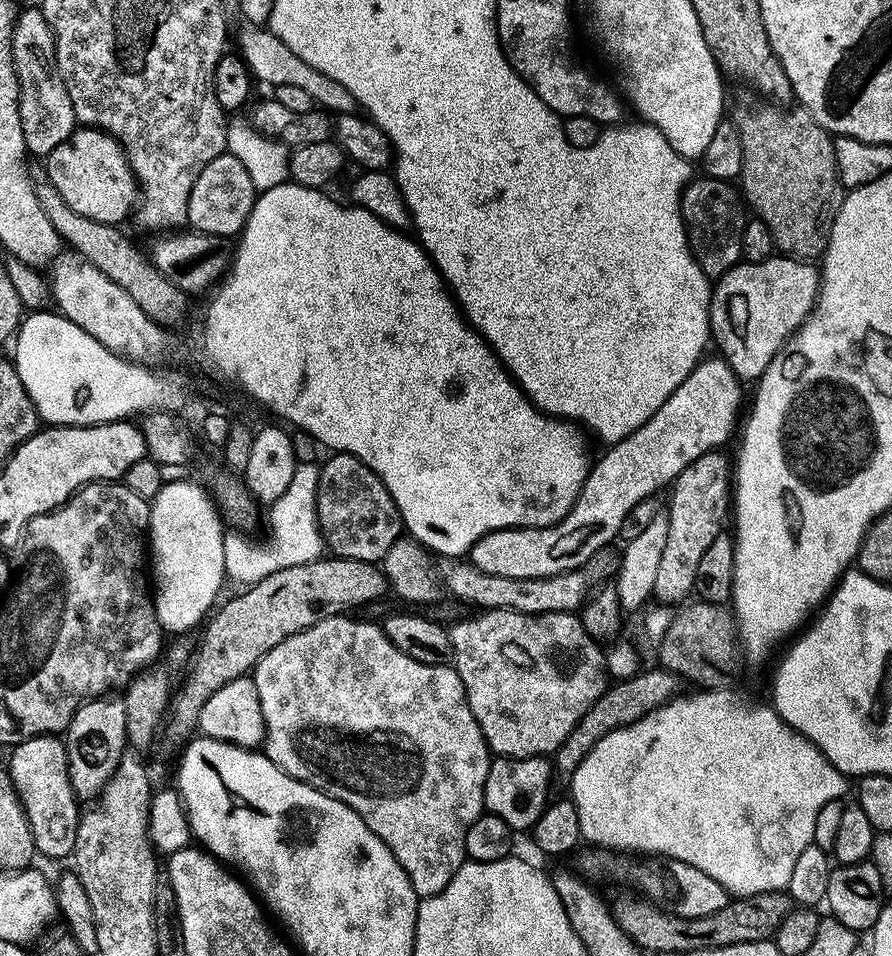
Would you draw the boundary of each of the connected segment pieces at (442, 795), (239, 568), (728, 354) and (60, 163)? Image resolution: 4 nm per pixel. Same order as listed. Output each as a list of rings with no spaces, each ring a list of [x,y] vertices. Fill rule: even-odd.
[[[351,615],[331,616],[274,646],[274,650],[267,652],[256,663],[250,679],[256,684],[258,690],[258,702],[261,704],[261,714],[264,719],[266,735],[262,743],[262,751],[268,759],[276,763],[286,774],[294,779],[333,796],[338,802],[350,806],[390,846],[394,858],[406,870],[410,878],[410,886],[414,886],[417,897],[433,896],[443,890],[454,878],[454,874],[464,863],[464,843],[466,842],[466,830],[485,811],[484,787],[486,786],[486,774],[490,770],[493,757],[488,751],[488,743],[466,702],[466,694],[462,686],[462,678],[458,678],[455,667],[448,664],[427,664],[410,658],[410,654],[402,654],[394,642],[384,633],[379,623],[370,624],[364,620],[351,620]]]
[[[297,463],[294,470],[294,477],[290,480],[290,485],[282,494],[282,497],[275,500],[269,507],[270,532],[274,540],[270,541],[268,547],[259,548],[256,544],[251,544],[248,540],[243,540],[240,536],[232,534],[224,537],[224,566],[226,576],[229,581],[241,580],[244,586],[257,584],[262,578],[276,573],[280,569],[286,569],[294,565],[304,565],[306,562],[321,559],[326,545],[323,536],[319,532],[319,525],[316,523],[316,492],[319,467],[312,463]]]
[[[773,254],[769,260],[753,264],[739,262],[715,281],[710,306],[710,336],[714,344],[720,347],[719,355],[732,367],[741,382],[759,381],[760,375],[768,369],[772,359],[779,352],[785,351],[784,343],[787,340],[789,343],[804,325],[812,309],[816,307],[816,298],[819,295],[820,274],[817,265],[783,254]]]
[[[77,127],[76,131],[68,135],[66,142],[50,150],[46,164],[48,164],[46,175],[54,190],[58,190],[58,194],[62,194],[62,202],[66,202],[70,210],[82,214],[82,218],[90,218],[103,224],[119,225],[120,220],[126,219],[127,216],[129,219],[130,213],[138,203],[138,181],[128,164],[128,153],[124,151],[124,146],[119,140],[114,139],[102,128]]]

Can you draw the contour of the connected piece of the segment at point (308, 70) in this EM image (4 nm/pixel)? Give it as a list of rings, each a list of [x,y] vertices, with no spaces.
[[[245,23],[243,27],[238,54],[243,57],[249,71],[259,83],[261,80],[262,83],[269,84],[269,89],[272,90],[278,86],[294,86],[297,90],[310,94],[313,105],[320,107],[321,104],[322,107],[329,108],[332,114],[352,114],[357,111],[354,94],[350,94],[350,90],[346,90],[342,82],[334,82],[334,78],[326,78],[322,70],[314,70],[314,66],[302,62],[302,58],[298,58],[298,54],[294,54],[294,50],[290,50],[290,46],[282,42],[282,38],[273,34],[271,27],[249,23]]]

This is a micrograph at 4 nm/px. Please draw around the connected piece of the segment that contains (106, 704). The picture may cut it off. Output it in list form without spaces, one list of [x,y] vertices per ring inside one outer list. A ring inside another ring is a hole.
[[[105,694],[95,700],[87,700],[74,714],[63,742],[68,752],[70,784],[81,801],[91,801],[110,782],[119,766],[120,756],[129,745],[123,699],[116,694]]]

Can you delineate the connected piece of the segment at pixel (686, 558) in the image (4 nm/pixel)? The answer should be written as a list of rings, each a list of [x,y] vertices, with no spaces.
[[[720,450],[702,454],[694,462],[690,462],[690,466],[686,466],[686,470],[682,470],[682,474],[678,474],[670,485],[672,497],[666,505],[666,547],[662,550],[658,578],[653,588],[655,599],[661,605],[679,605],[693,595],[698,562],[702,562],[710,542],[714,542],[714,538],[722,534],[720,523],[723,522],[724,515],[727,512],[729,515],[730,512],[730,460],[724,454]]]

